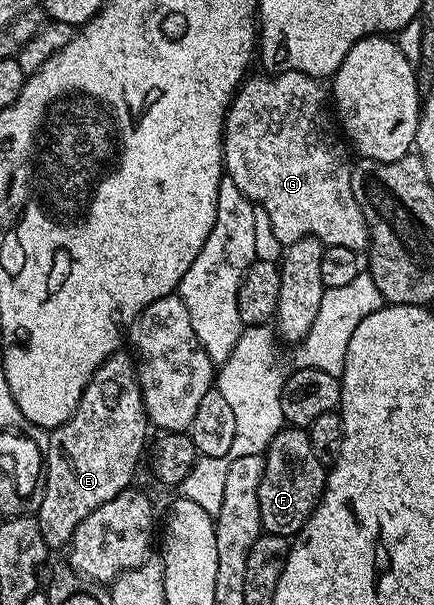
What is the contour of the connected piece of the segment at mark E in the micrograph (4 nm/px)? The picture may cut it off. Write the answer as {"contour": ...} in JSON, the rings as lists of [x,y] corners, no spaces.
{"contour":[[[119,351],[109,357],[92,375],[76,411],[60,427],[49,430],[50,442],[44,451],[46,457],[46,477],[42,502],[36,514],[40,523],[40,535],[44,535],[47,550],[54,551],[69,546],[72,535],[96,507],[104,507],[108,499],[116,499],[126,489],[131,488],[134,472],[138,469],[138,460],[142,457],[142,448],[146,445],[148,418],[142,388],[138,382],[138,365],[135,358],[126,351]]]}

